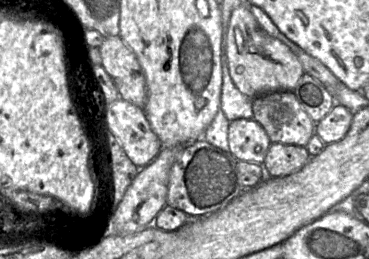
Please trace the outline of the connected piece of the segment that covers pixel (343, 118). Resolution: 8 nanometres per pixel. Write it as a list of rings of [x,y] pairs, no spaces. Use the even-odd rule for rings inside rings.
[[[336,103],[331,111],[315,126],[315,134],[326,144],[340,141],[347,134],[353,119],[351,110]]]

